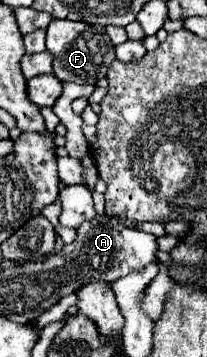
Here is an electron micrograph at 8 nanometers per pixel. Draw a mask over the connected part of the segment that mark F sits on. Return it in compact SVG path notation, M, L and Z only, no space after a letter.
M53 19L47 27L47 51L53 55L53 71L61 81L91 83L107 75L111 61L115 61L115 47L101 25L89 25L81 21Z

